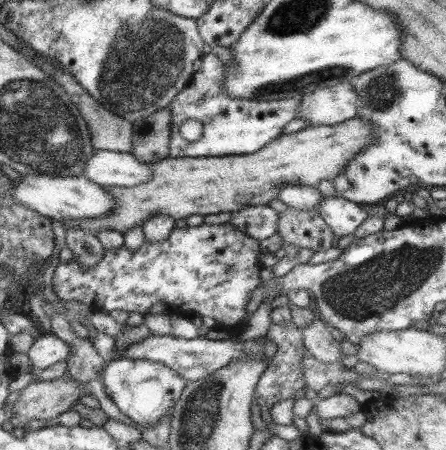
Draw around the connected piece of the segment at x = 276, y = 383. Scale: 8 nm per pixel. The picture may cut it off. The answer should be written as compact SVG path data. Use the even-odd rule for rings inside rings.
M272 323L265 339L276 345L276 352L272 354L266 369L258 377L253 398L259 405L261 419L268 423L271 422L269 411L274 403L296 395L300 388L305 387L304 381L302 381L302 357L306 355L306 351L304 345L302 345L300 329L297 329L292 323Z

